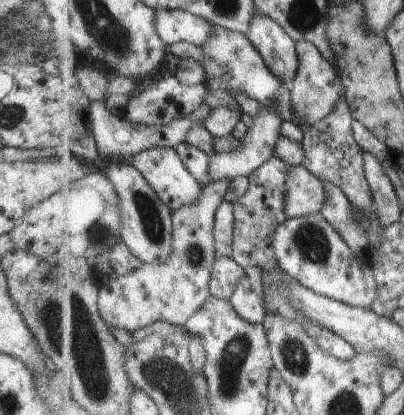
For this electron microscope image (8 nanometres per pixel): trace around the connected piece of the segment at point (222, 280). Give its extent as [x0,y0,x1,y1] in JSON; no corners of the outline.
[213,253,244,300]

